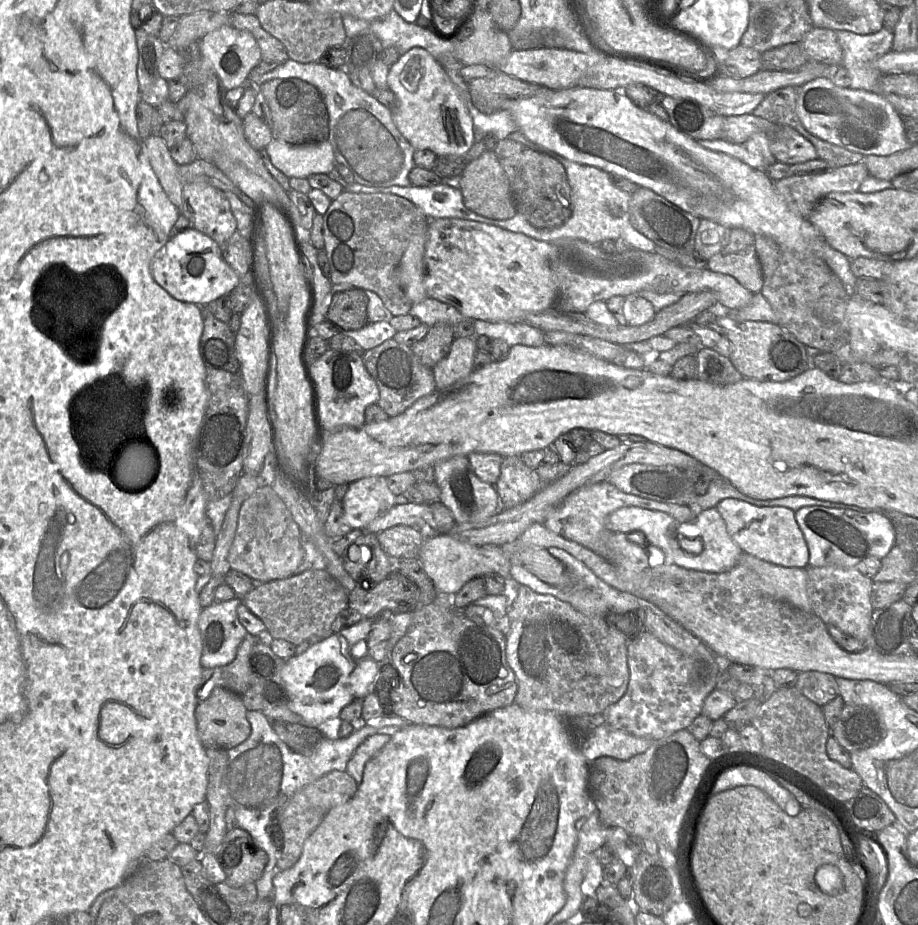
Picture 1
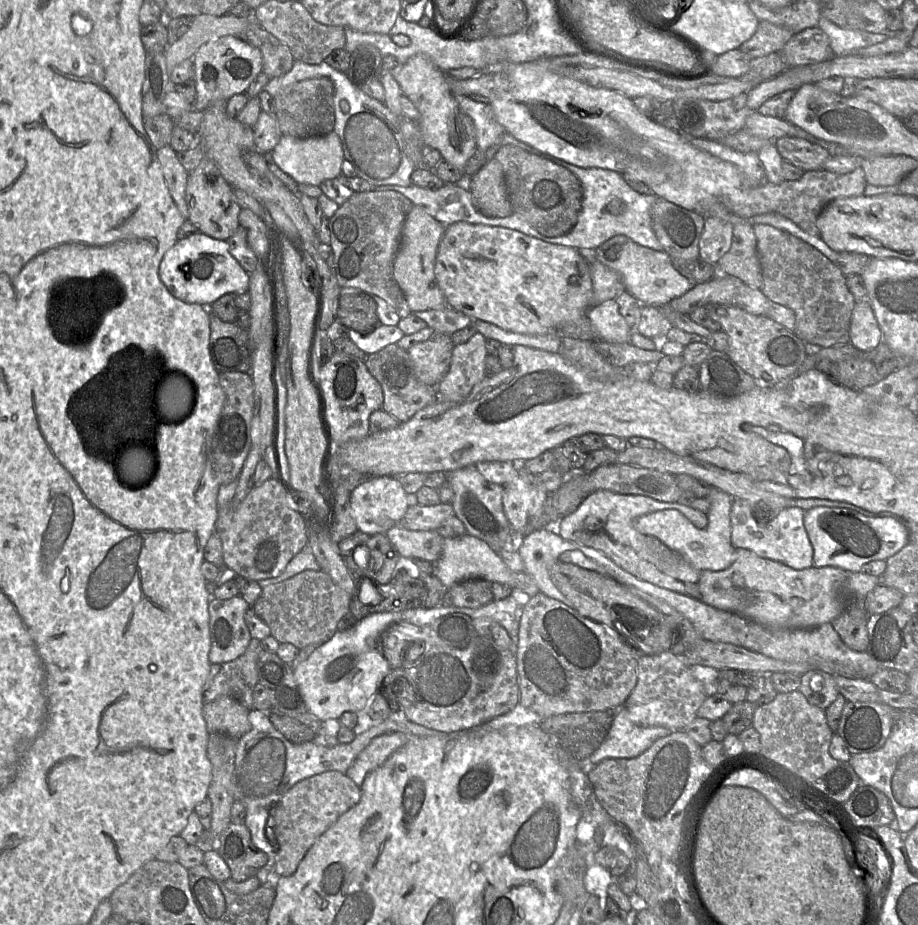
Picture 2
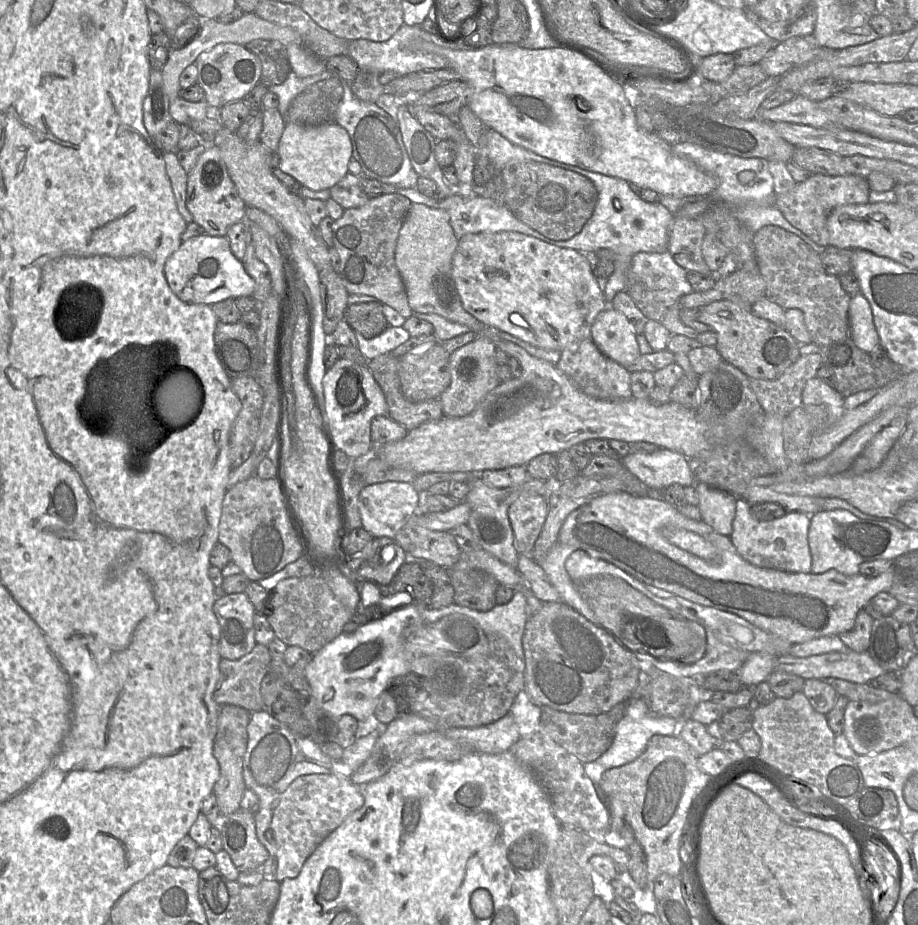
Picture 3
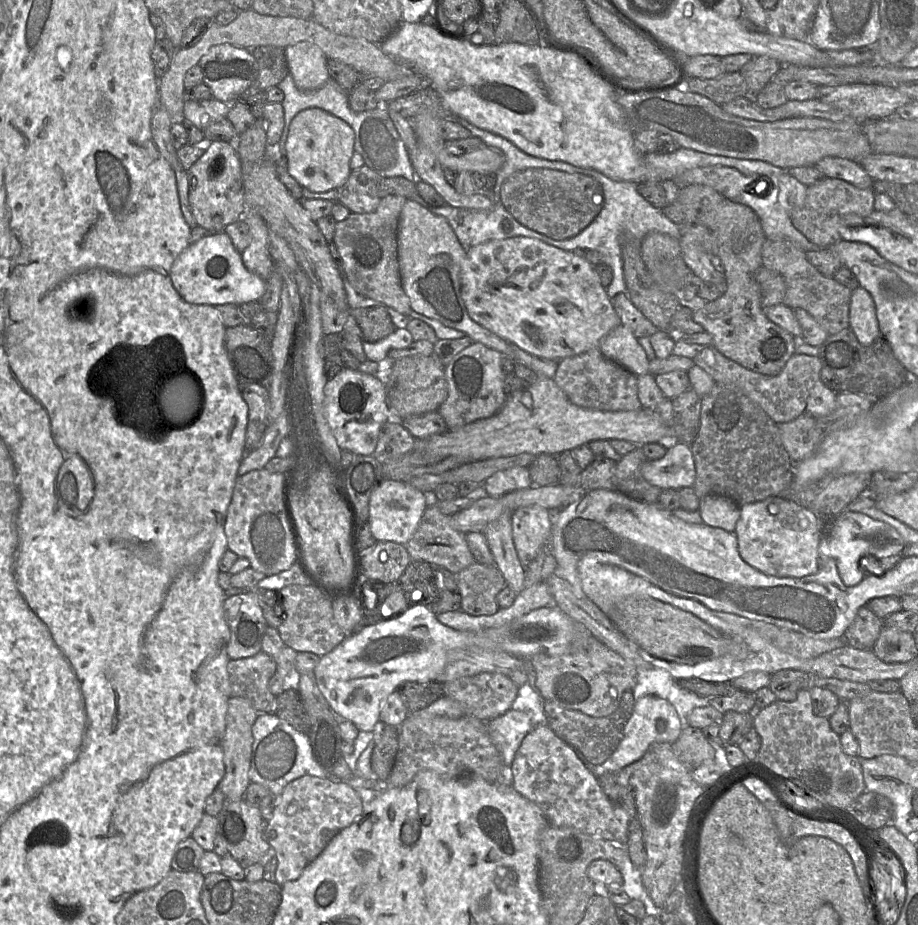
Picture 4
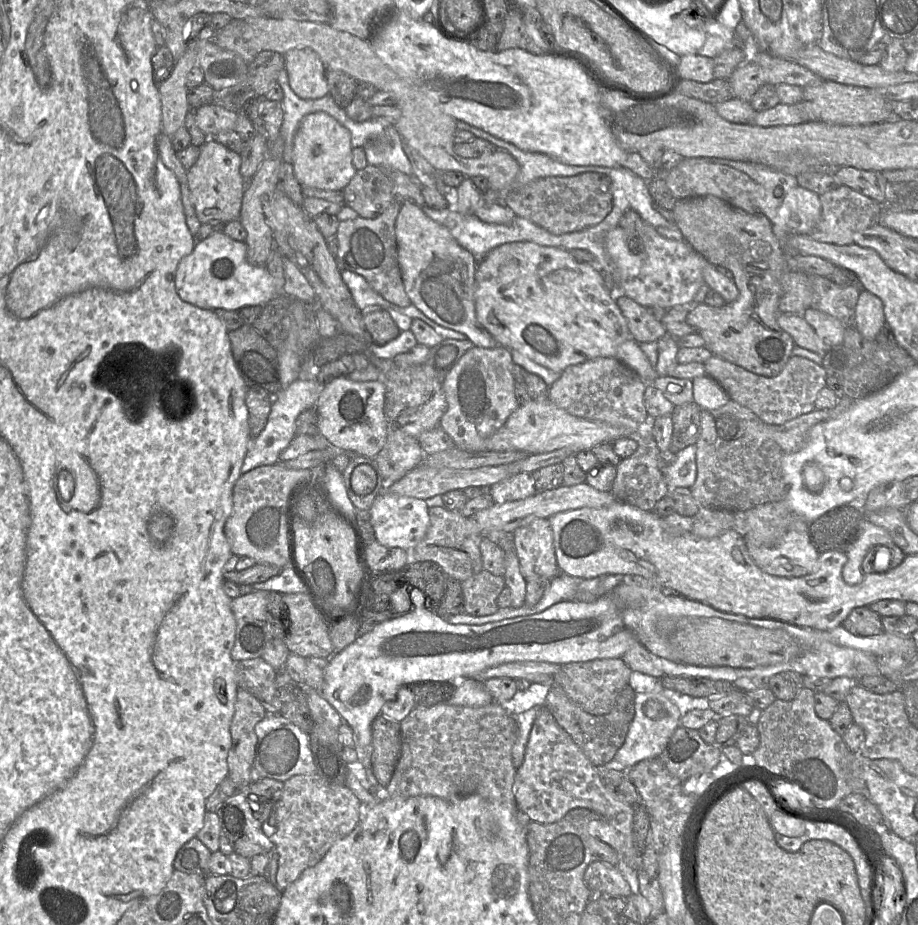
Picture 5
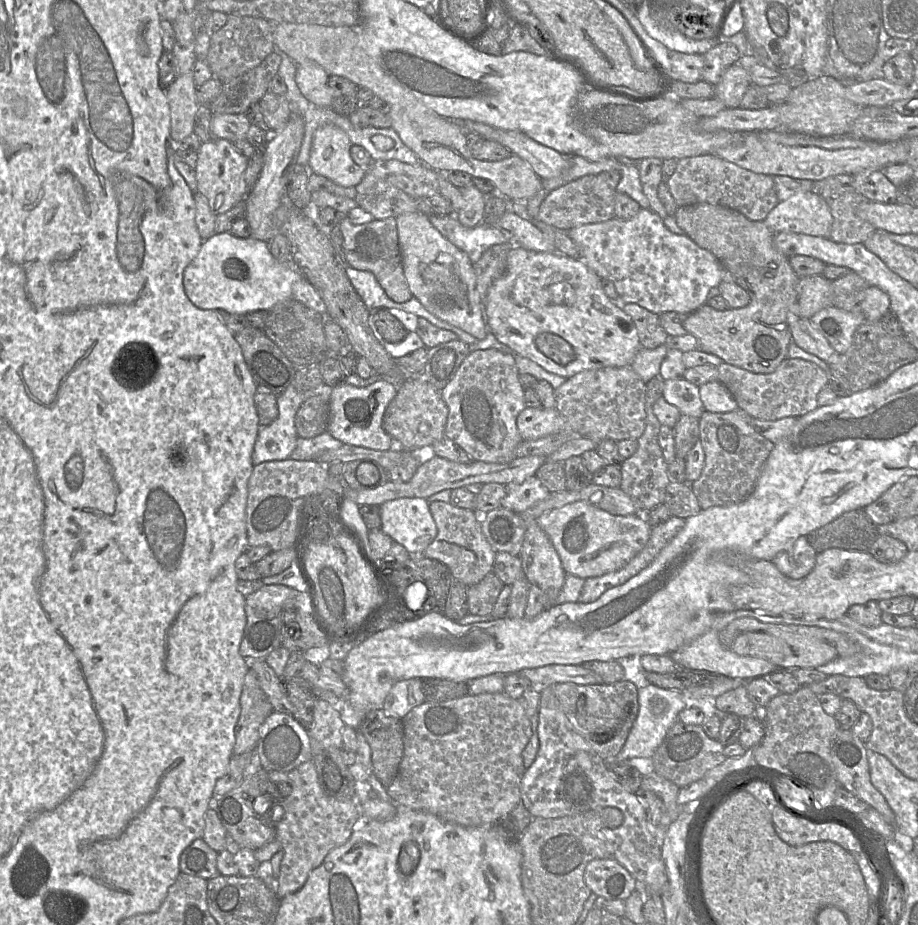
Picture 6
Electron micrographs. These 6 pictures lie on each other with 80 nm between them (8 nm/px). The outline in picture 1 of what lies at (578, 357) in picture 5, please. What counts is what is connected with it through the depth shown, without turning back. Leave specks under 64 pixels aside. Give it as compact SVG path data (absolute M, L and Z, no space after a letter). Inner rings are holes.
M429 219L423 260L426 293L428 298L454 306L469 319L523 322L528 314L555 308L558 282L550 266L551 246L477 221Z

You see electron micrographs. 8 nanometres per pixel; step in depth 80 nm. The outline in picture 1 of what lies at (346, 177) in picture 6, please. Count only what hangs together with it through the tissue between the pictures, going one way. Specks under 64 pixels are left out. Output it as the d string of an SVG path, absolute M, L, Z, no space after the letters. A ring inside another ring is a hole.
M273 139L266 150L272 164L288 178L328 174L337 163L329 141L293 145Z

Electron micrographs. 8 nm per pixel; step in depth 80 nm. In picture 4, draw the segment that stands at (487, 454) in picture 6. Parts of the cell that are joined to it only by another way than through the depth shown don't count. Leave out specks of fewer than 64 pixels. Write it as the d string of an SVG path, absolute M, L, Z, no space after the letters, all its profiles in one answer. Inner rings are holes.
M473 342L445 367L448 395L438 411L449 430L491 417L504 405L508 395L504 387L502 356L503 354L495 349L480 342Z

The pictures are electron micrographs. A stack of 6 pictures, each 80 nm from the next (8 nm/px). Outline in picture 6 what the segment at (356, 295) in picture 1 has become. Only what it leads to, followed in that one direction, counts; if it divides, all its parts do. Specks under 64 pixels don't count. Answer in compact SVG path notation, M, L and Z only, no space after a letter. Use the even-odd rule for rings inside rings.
M384 307L370 309L370 326L383 345L398 344L412 332L391 313L390 308Z

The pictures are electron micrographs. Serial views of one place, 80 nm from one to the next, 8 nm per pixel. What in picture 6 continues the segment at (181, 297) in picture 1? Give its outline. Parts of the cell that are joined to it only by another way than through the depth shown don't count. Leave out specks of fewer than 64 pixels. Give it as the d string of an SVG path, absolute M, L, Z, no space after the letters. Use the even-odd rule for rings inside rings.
M226 231L203 240L197 256L183 272L183 287L186 296L197 308L245 315L255 310L270 310L291 298L293 284L303 276L293 257L290 260L277 260L270 252L268 242L252 237L239 238Z

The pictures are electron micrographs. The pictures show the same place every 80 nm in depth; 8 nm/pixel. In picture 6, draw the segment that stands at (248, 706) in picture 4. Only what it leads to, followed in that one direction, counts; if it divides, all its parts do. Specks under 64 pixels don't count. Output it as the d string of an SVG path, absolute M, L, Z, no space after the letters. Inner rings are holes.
M249 670L245 676L240 696L240 715L235 728L233 756L252 752L259 740L259 729L274 712L266 694L260 688L255 673Z

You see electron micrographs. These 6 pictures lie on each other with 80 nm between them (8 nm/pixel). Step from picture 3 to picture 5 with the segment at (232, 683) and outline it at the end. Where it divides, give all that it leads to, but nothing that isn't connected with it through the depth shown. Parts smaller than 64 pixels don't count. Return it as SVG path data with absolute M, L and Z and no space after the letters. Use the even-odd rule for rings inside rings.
M262 657L235 661L237 686L253 694L267 713L280 713L282 703L275 684L276 670Z

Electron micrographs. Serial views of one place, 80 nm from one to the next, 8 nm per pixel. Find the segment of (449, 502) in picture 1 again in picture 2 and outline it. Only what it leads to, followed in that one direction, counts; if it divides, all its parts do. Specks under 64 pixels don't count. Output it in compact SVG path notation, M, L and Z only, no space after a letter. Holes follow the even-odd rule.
M475 465L447 473L447 483L454 492L451 502L454 513L463 522L468 535L484 541L497 553L514 548L517 538L504 512L503 485L487 481Z

